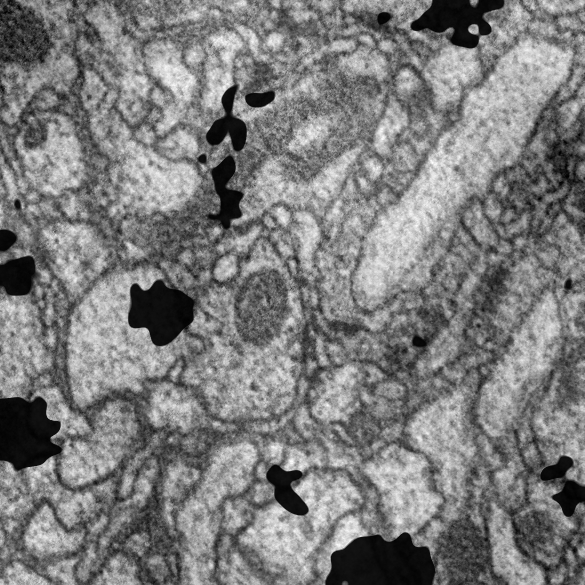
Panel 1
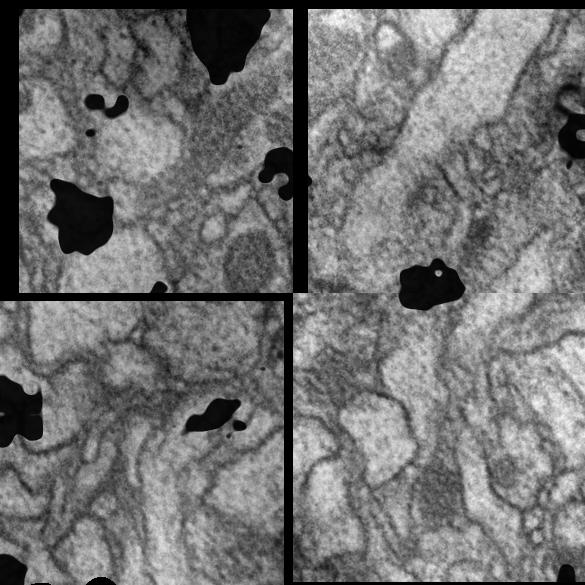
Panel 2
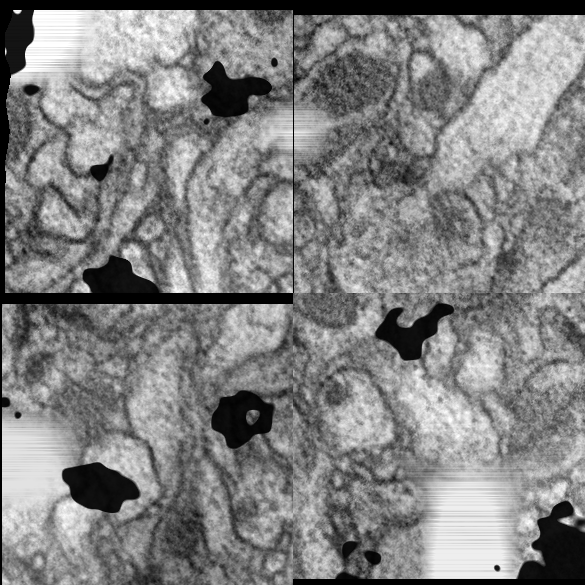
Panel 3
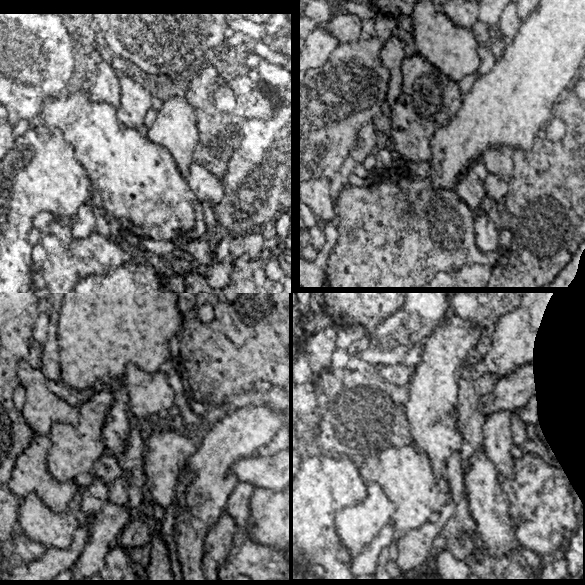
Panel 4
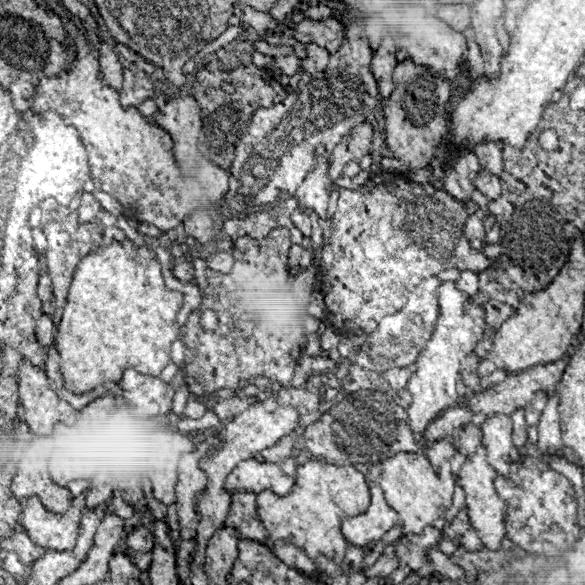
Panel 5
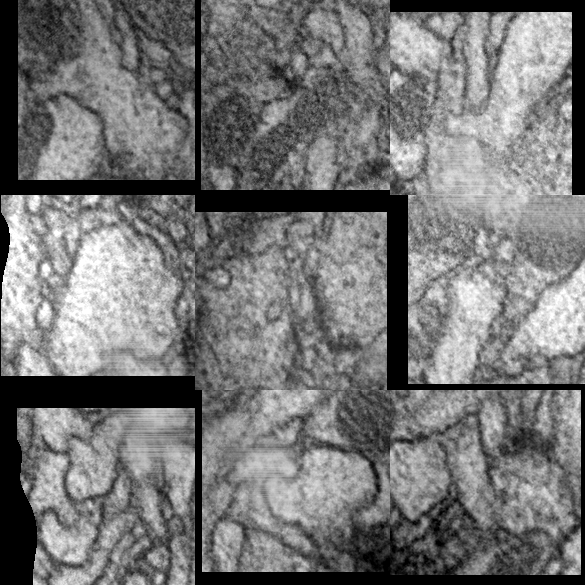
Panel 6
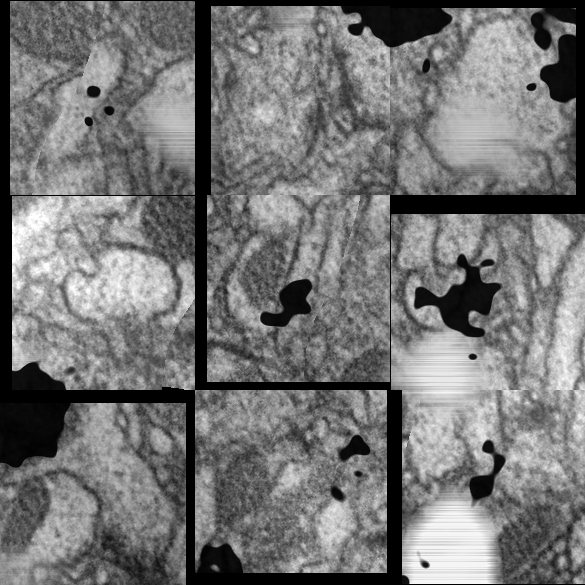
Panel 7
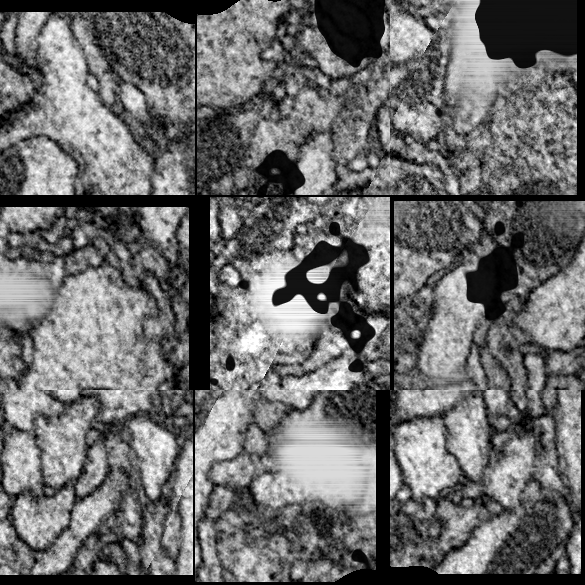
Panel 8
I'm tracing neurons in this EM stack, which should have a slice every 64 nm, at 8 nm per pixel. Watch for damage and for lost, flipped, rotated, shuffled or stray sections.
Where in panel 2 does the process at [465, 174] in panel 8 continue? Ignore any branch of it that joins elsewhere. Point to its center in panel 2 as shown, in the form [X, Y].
[460, 227]

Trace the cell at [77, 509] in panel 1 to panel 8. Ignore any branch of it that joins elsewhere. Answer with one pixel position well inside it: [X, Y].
[21, 457]

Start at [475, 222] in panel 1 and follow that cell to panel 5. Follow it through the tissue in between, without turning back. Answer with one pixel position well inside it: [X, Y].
[461, 176]

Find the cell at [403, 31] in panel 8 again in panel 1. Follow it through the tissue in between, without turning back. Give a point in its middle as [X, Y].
[456, 67]

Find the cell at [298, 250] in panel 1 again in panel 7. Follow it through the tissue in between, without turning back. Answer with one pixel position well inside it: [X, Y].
[336, 522]

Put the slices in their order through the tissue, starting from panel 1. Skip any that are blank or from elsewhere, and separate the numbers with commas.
1, 2, 3, 4, 5, 6, 7, 8

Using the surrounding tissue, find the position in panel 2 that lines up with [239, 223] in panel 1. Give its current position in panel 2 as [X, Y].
[226, 184]

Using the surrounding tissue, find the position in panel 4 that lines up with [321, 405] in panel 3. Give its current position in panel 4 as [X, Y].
[14, 163]

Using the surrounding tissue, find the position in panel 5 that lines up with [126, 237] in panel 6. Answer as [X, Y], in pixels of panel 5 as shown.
[126, 251]

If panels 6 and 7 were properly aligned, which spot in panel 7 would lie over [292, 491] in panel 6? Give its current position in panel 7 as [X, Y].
[91, 290]

